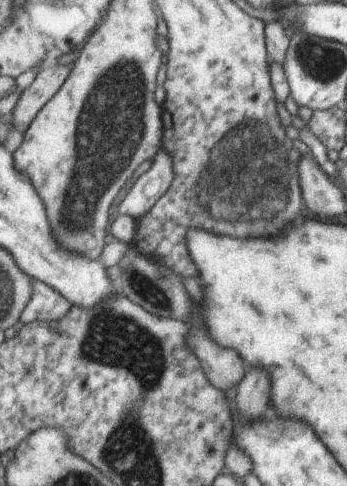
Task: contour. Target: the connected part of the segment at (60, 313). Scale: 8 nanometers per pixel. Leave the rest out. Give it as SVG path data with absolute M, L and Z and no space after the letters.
M32 279L34 295L26 311L22 314L23 324L32 322L59 322L74 309L71 301L53 287L40 280Z

